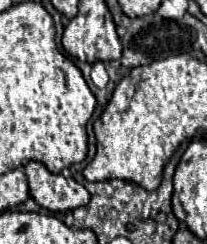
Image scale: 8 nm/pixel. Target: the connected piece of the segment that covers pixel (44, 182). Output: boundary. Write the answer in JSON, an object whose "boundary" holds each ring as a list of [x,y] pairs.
{"boundary":[[[29,162],[25,166],[25,174],[29,182],[29,194],[39,206],[47,208],[49,212],[69,212],[85,206],[91,198],[85,186],[73,178],[51,174],[41,162]]]}

